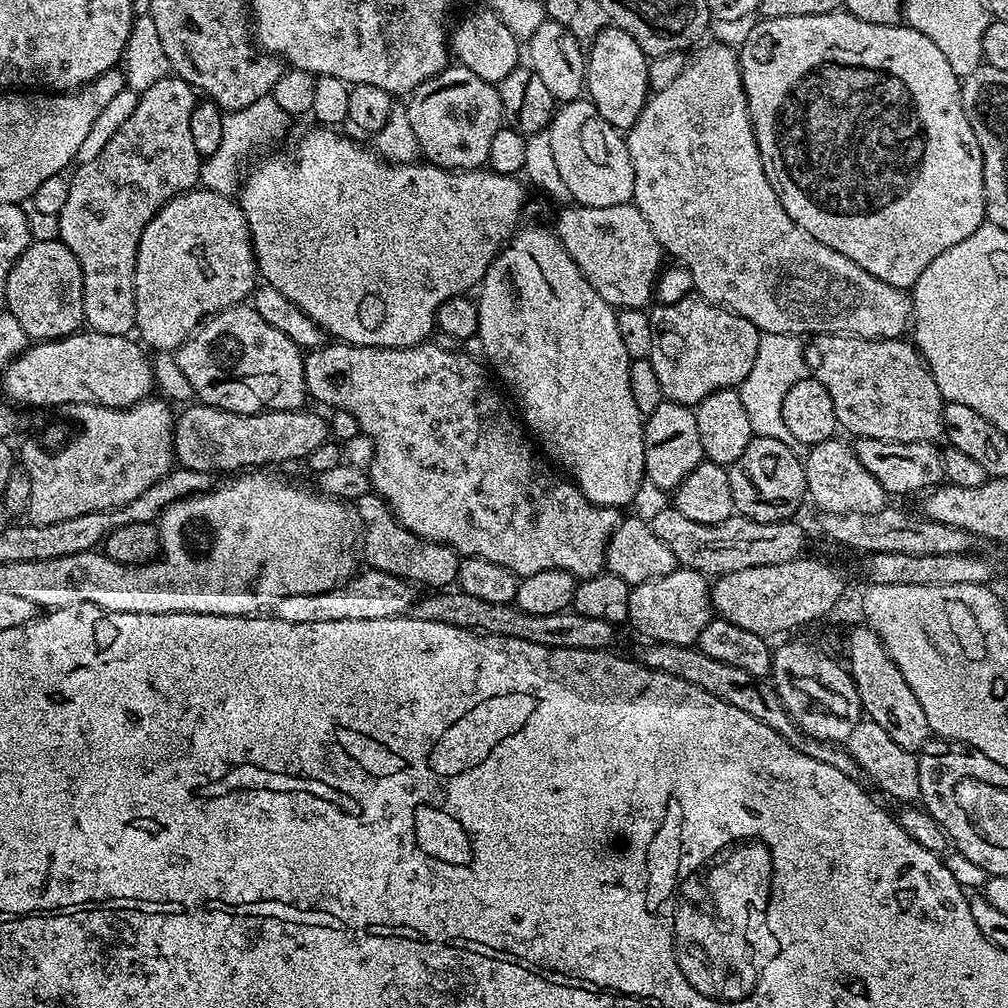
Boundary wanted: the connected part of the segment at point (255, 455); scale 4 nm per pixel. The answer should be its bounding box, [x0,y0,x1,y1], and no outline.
[172,402,330,474]

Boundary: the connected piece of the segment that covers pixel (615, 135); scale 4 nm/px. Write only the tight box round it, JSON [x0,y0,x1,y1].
[546,100,634,208]

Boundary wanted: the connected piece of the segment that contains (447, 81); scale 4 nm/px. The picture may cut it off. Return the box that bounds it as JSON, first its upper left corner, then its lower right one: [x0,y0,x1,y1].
[406,66,504,172]

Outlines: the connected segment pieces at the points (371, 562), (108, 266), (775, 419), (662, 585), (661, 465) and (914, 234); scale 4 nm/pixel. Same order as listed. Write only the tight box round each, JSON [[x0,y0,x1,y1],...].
[[354,494,462,590],[58,74,202,336],[739,333,810,458],[628,567,714,645],[644,400,704,490],[738,10,986,289]]

